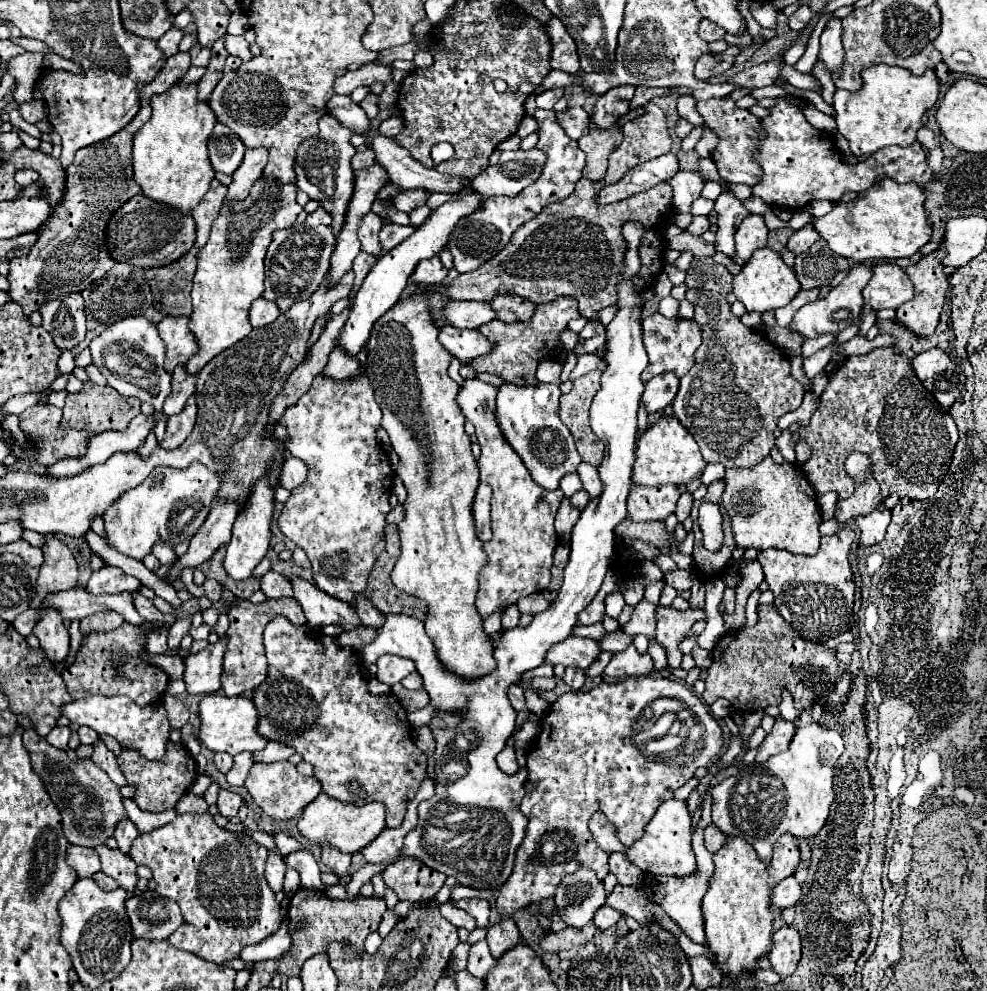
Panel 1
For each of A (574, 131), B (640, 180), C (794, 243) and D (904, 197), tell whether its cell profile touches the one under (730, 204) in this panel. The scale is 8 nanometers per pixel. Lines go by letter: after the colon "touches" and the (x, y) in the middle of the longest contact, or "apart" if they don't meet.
A: apart
B: apart
C: apart
D: touches (745, 207)

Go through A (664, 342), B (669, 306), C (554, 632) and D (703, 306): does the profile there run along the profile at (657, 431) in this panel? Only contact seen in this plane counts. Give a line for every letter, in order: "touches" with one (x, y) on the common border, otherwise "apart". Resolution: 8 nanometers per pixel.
A: apart
B: apart
C: touches (634, 458)
D: touches (692, 436)

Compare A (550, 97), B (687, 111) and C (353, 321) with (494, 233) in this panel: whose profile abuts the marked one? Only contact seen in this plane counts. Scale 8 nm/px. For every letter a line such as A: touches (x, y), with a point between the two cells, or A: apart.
A: touches (545, 108)
B: apart
C: touches (461, 221)

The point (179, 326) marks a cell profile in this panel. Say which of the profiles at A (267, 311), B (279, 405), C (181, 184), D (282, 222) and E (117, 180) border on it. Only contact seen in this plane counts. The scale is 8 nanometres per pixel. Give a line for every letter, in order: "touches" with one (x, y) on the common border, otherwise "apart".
A: apart
B: apart
C: apart
D: touches (195, 340)
E: apart

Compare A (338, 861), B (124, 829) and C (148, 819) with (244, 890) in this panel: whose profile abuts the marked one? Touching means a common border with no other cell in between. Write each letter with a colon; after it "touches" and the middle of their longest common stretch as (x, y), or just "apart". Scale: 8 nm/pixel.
A: apart
B: touches (132, 844)
C: touches (159, 826)

